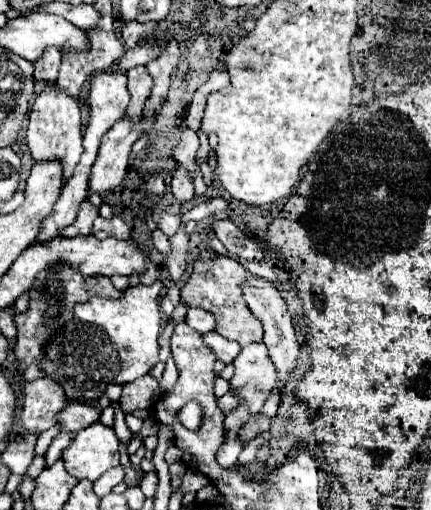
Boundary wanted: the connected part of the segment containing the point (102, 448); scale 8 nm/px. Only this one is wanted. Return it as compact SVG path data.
M94 422L92 426L80 430L72 444L62 452L64 466L68 474L82 480L98 480L108 468L120 464L118 438L112 426Z

